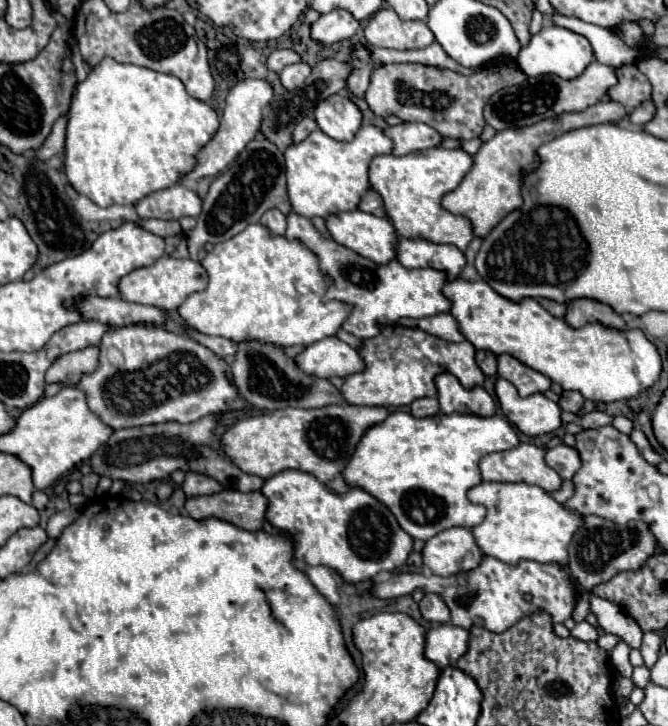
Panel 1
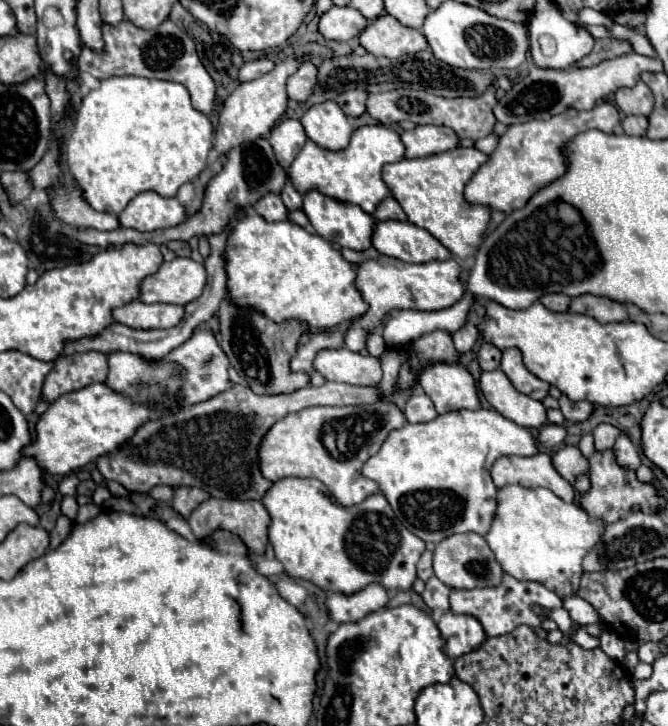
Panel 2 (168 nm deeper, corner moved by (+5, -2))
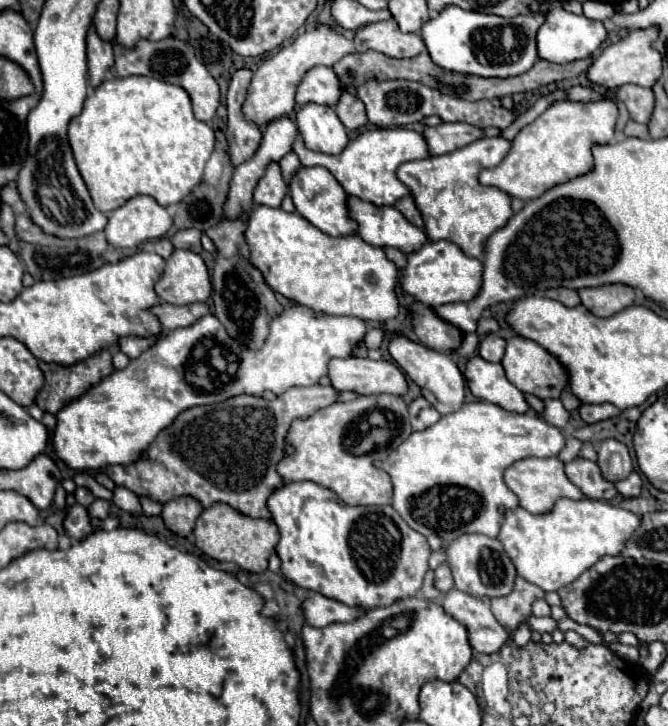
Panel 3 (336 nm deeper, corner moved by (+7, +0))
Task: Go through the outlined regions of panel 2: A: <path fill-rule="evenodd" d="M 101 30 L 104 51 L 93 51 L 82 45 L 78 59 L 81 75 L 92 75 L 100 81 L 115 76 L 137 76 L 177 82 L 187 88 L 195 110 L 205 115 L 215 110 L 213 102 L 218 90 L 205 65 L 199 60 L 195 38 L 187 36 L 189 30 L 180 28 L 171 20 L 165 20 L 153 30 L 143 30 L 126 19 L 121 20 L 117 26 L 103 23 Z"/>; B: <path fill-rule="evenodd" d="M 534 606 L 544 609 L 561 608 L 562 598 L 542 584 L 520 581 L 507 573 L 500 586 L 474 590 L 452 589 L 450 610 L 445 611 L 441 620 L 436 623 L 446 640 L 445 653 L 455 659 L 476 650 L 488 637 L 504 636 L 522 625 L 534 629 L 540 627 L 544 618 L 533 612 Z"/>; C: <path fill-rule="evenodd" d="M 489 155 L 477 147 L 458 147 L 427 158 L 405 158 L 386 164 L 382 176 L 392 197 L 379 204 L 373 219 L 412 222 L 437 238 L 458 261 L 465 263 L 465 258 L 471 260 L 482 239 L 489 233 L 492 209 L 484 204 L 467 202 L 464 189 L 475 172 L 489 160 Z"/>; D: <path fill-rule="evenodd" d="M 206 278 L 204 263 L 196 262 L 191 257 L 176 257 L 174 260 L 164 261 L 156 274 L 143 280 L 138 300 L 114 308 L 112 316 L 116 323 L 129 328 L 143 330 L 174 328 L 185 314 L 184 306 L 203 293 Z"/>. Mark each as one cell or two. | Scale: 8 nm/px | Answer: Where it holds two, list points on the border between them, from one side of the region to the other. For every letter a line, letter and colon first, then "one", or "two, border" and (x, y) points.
A: one
B: two, border (450, 610), (472, 615), (482, 625), (487, 637)
C: two, border (391, 197), (399, 204), (408, 220)
D: two, border (138, 300), (147, 303), (166, 302), (179, 304), (183, 307)

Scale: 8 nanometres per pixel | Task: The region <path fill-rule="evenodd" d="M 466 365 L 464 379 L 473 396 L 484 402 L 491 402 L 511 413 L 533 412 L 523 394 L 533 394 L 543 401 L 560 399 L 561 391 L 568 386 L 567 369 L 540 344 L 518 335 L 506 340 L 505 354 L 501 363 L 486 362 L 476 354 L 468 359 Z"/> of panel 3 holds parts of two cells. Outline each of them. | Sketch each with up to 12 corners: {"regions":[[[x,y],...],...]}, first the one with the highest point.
{"regions":[[[506,340],[511,384],[543,401],[560,399],[567,369],[540,344]],[[468,359],[466,385],[478,400],[533,412],[503,365]]]}

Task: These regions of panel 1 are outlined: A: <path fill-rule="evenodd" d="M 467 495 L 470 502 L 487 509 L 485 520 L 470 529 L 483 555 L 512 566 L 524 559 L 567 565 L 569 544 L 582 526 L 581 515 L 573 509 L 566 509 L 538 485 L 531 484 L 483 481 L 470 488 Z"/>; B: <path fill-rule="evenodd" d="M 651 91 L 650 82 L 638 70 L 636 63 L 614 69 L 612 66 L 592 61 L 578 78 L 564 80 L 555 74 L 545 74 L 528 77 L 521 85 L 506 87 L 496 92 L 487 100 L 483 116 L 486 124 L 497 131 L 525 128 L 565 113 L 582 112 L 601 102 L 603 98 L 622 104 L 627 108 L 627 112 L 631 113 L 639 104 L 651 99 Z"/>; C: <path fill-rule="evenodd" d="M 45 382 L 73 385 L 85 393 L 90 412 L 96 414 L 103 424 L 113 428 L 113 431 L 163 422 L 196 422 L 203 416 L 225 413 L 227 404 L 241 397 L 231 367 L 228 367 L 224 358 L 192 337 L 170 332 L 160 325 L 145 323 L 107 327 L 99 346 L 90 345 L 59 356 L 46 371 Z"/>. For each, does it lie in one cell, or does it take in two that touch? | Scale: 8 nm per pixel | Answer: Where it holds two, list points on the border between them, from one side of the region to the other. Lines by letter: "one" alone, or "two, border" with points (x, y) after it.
A: one
B: two, border (615, 69), (616, 82), (606, 92), (606, 97)
C: two, border (98, 346), (96, 367), (90, 372), (82, 373), (74, 385)

